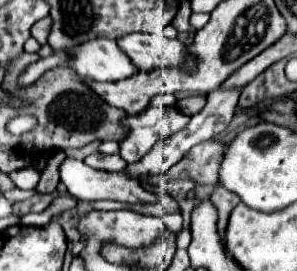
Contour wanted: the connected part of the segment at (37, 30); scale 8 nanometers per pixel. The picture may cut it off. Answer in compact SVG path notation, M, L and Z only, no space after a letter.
M46 16L44 20L40 20L40 22L36 22L36 24L32 26L32 36L34 36L40 44L46 44L48 34L50 34L50 28L52 28L52 18Z

